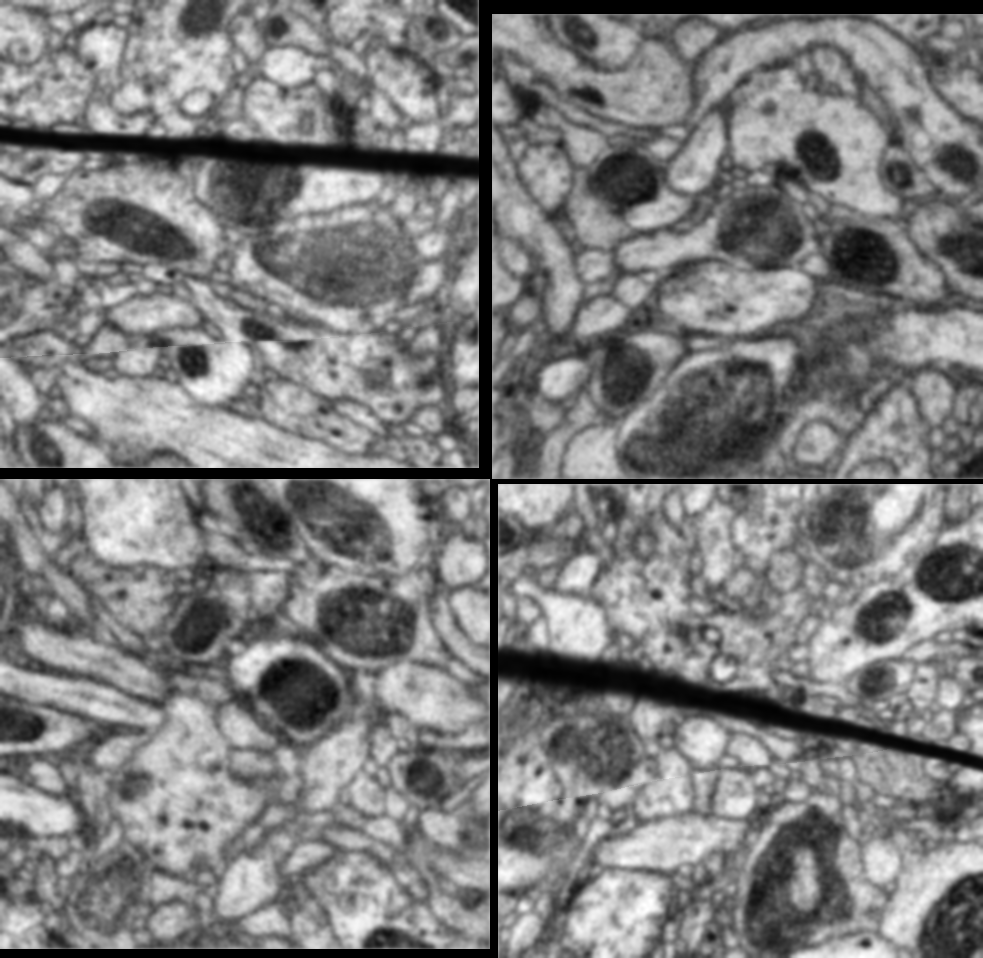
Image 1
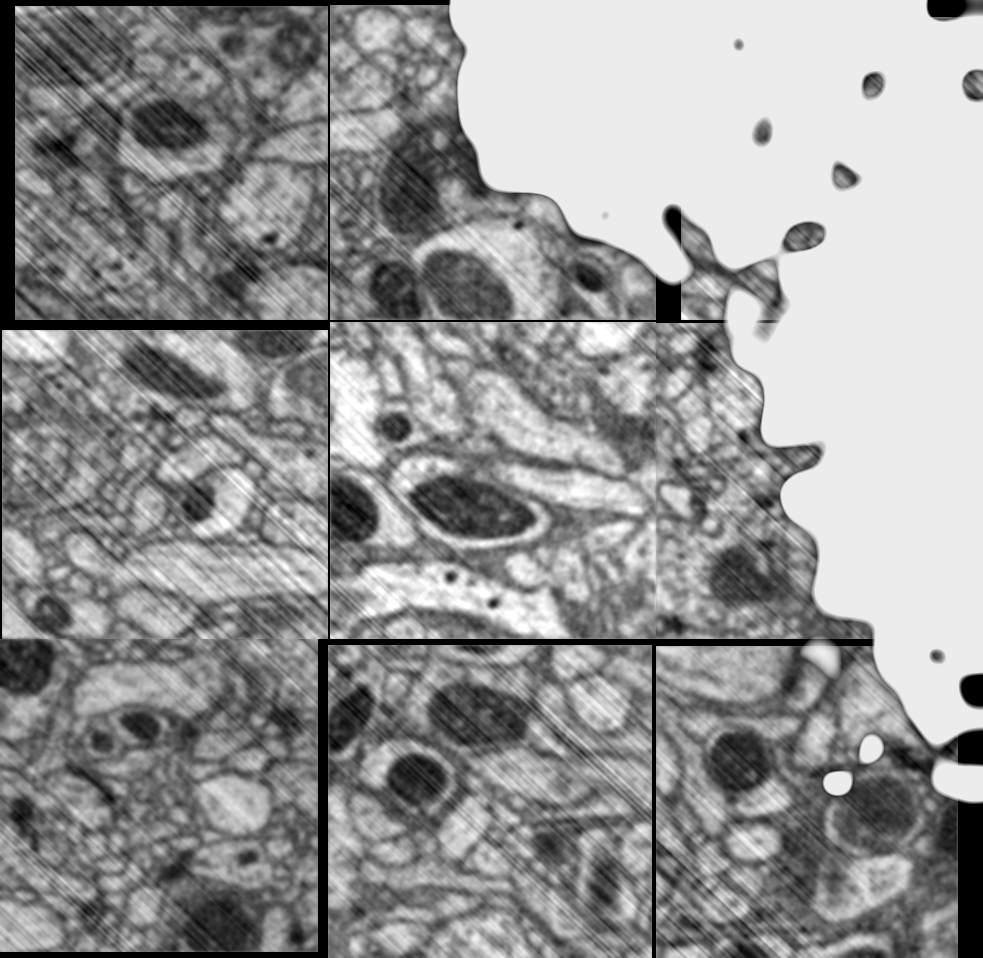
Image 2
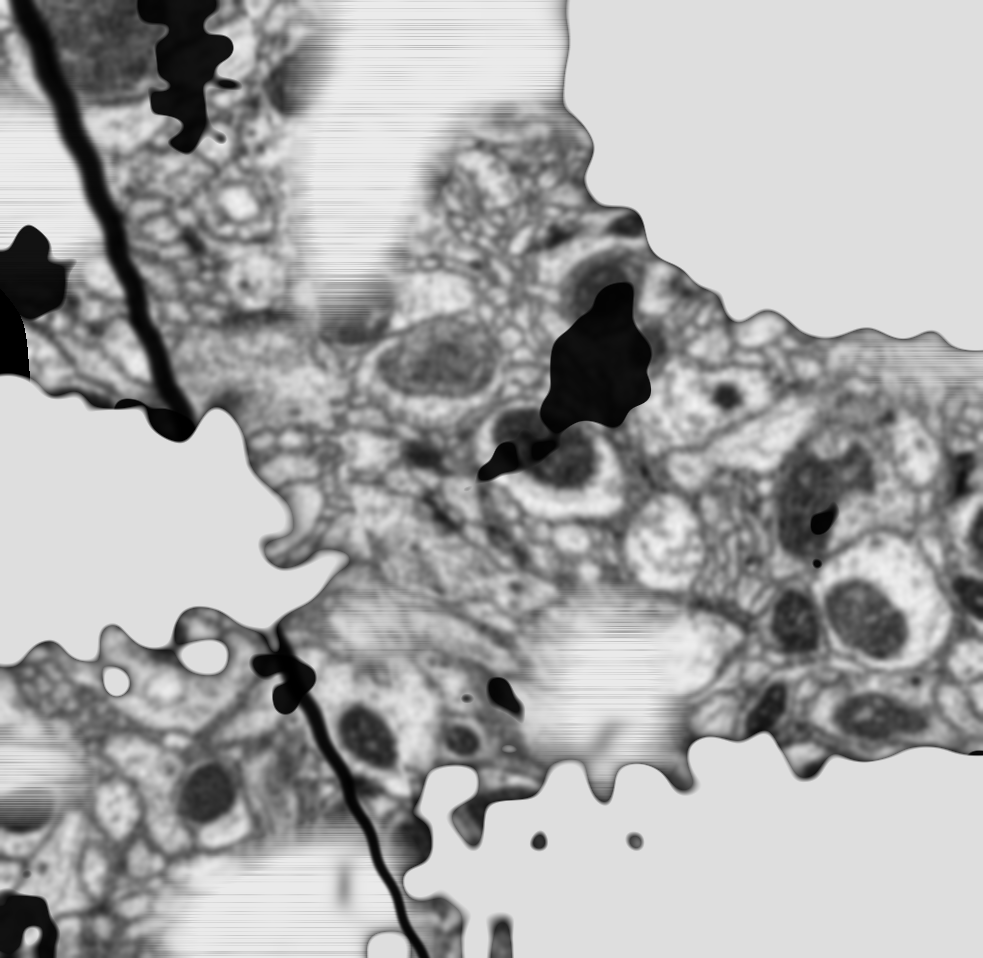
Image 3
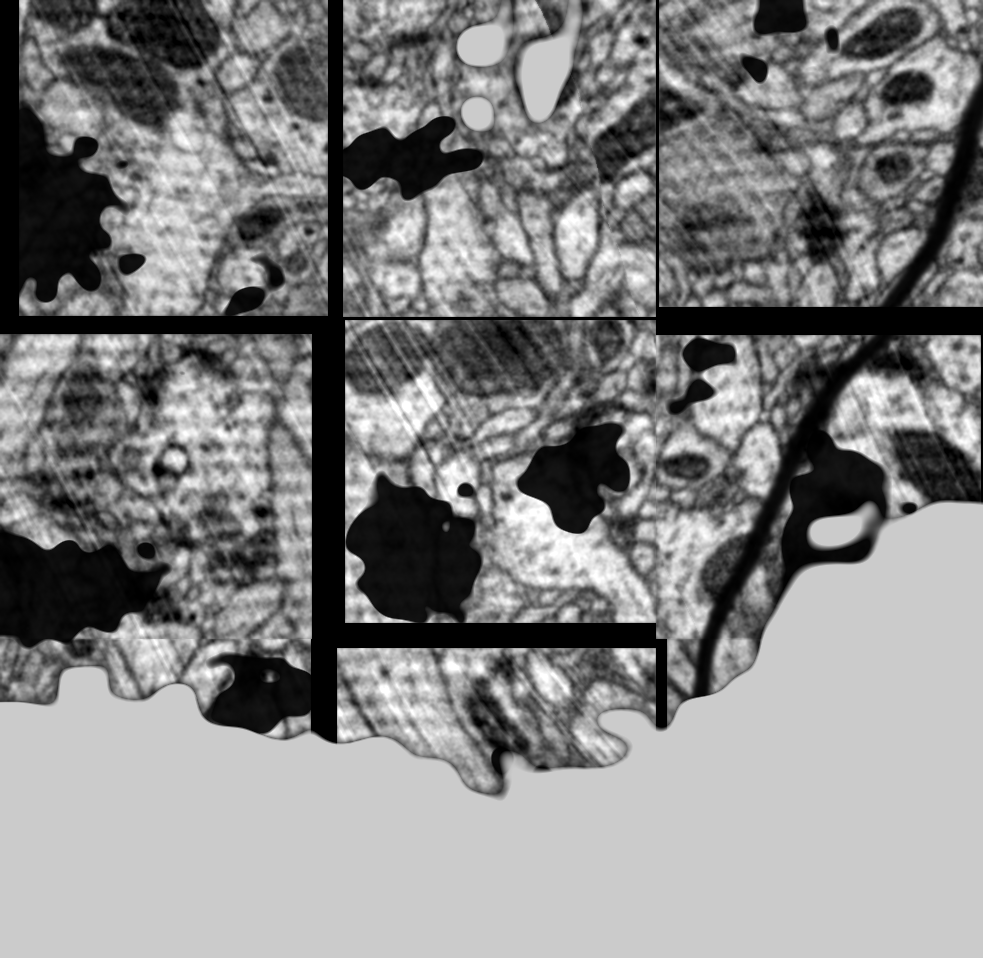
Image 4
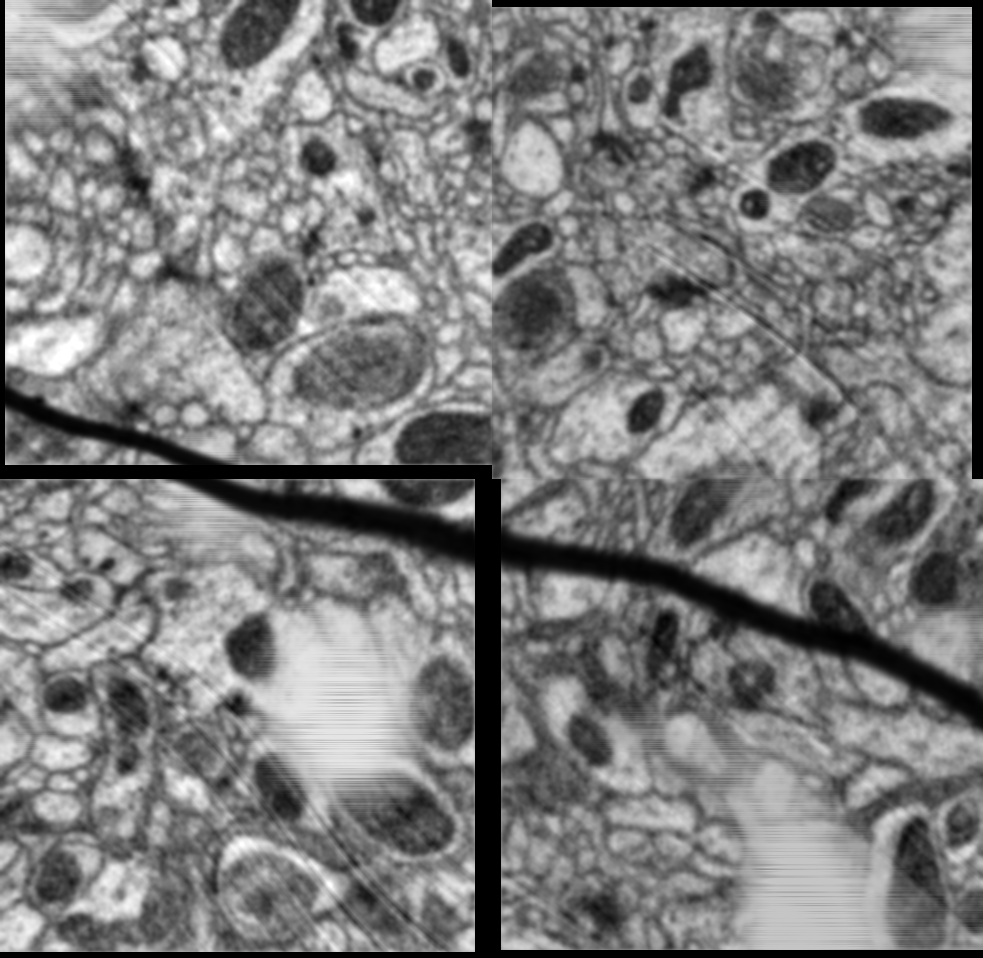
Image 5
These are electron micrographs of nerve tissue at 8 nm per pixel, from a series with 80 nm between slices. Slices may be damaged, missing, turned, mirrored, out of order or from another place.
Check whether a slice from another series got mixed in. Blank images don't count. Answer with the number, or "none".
4

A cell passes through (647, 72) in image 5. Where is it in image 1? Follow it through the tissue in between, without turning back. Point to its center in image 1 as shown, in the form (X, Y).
(713, 531)

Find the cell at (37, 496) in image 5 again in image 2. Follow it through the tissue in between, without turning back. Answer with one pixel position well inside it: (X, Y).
(213, 574)

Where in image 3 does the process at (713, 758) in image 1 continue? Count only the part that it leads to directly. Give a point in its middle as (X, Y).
(757, 323)

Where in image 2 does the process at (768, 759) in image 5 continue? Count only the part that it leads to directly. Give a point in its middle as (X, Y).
(468, 819)

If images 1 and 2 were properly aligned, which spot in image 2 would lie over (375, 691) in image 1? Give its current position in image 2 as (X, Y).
(493, 778)

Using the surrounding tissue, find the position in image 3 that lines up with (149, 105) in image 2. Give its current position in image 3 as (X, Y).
(520, 419)

